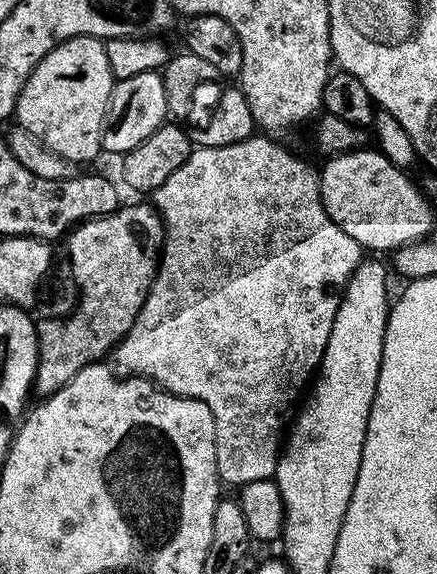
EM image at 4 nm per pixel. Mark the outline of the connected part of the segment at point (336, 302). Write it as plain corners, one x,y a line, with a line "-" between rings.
255,134
249,140
236,142
231,148
195,147
188,162
184,162
184,166
180,166
180,170
176,170
176,174
172,174
172,178
168,178
164,186
155,190
152,204
158,209
164,229
158,272
154,275
140,314
136,314
136,322
132,322
128,334
112,353
113,359
118,359
119,369
127,368
130,371
127,373
145,378
171,392
173,396
199,400
204,402
204,406
208,406
208,410
212,410
212,418
216,422
216,466
218,479
223,485
241,486
248,482
268,480
278,469
278,457
284,447
284,433
291,415
290,407
299,403
300,397
307,391
312,377
321,366
324,350
328,346
328,334
332,334
332,322
336,322
336,310
342,301
346,283
364,259
364,249
355,240
348,238
348,234
344,234
344,230
340,230
340,226
336,226
336,222
332,222
332,218
326,213
326,208
322,205
319,173
315,169
313,172
296,153
289,152
284,145
277,144
274,140
277,139
266,134

